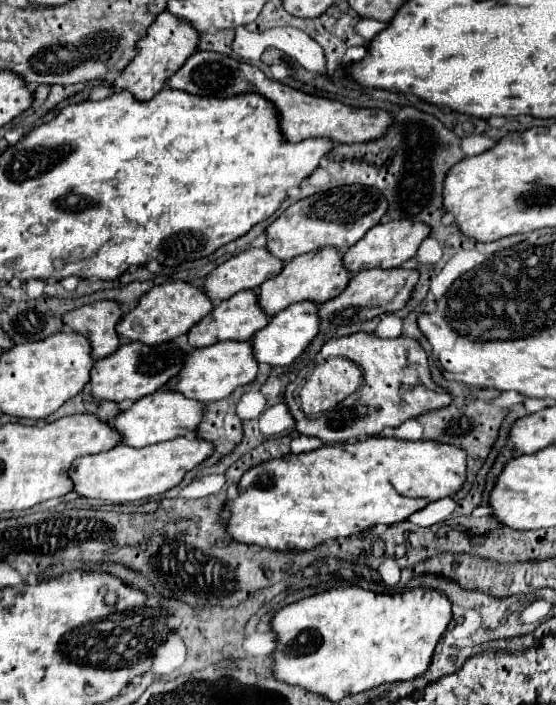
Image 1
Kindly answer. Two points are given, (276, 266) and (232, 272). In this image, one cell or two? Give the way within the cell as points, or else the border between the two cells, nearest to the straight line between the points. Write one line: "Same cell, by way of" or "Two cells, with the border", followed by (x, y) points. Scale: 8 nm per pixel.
Same cell, by way of (262, 273), (247, 282)

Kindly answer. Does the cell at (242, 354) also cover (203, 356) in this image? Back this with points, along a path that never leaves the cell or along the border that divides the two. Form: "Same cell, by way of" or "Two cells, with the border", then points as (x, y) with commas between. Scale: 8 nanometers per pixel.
Same cell, by way of (242, 355), (211, 368)

